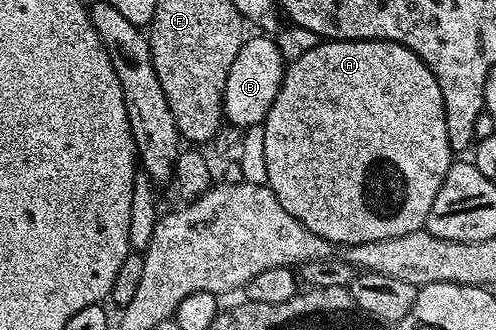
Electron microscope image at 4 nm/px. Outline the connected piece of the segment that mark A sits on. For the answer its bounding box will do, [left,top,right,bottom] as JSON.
[261,41,452,247]

